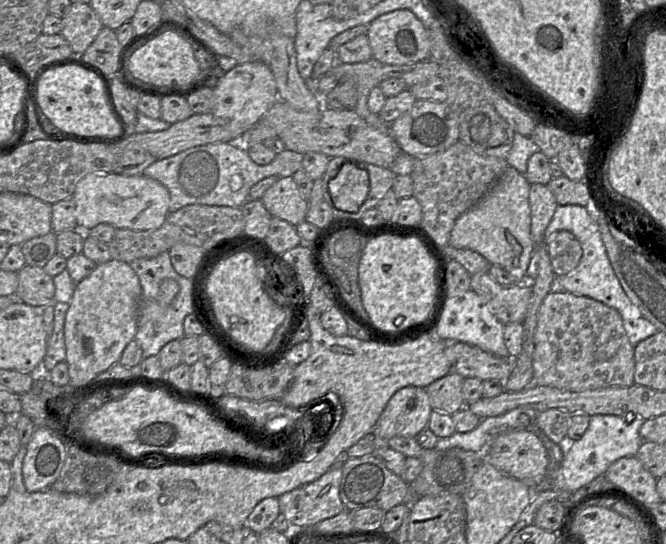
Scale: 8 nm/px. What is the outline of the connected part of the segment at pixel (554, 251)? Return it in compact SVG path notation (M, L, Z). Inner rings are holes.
M561 230L549 237L548 254L555 276L562 276L576 268L582 248L571 232Z

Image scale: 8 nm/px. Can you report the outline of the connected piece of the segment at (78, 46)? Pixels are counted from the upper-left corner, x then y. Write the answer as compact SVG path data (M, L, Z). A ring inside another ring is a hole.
M73 1L69 12L62 18L62 30L60 32L73 50L74 54L70 56L82 57L81 54L91 45L103 27L100 18L90 4Z

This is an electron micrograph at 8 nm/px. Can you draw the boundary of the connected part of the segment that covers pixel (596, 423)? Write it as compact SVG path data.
M593 415L593 416L590 416L588 428L586 429L586 431L584 432L584 434L582 435L582 437L580 439L578 439L577 441L572 441L566 435L566 437L560 443L558 443L559 452L560 452L559 469L555 474L555 478L552 483L552 487L540 487L540 488L560 489L560 490L564 490L567 492L575 492L582 486L584 486L584 485L588 484L589 482L591 482L592 480L594 480L596 477L598 477L600 475L604 475L605 472L607 471L608 467L612 463L617 461L618 459L623 458L623 457L628 457L628 456L635 456L638 449L640 448L640 445L643 442L643 440L641 439L640 434L639 434L639 429L644 421L645 421L645 419L643 419L640 415L630 416L630 417L621 417L621 416L616 416L616 415Z

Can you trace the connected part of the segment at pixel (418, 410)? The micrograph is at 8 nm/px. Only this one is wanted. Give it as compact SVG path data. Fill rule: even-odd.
M401 388L386 404L373 432L382 441L395 436L416 437L428 427L431 412L432 406L425 388Z

